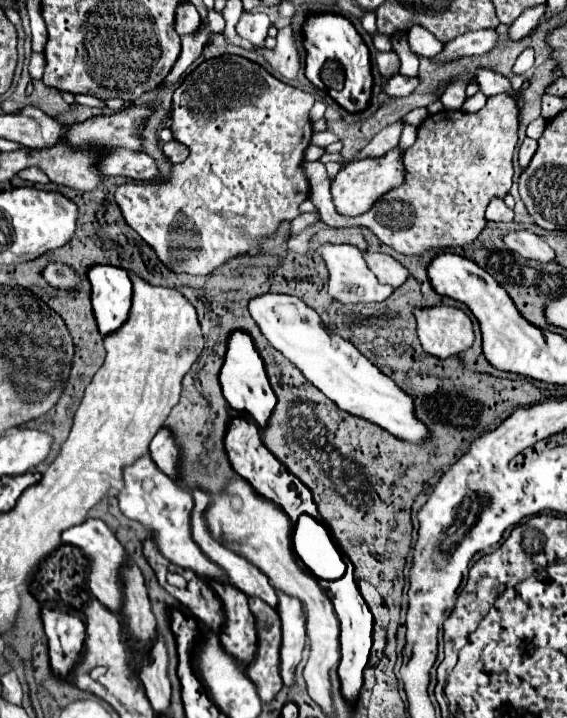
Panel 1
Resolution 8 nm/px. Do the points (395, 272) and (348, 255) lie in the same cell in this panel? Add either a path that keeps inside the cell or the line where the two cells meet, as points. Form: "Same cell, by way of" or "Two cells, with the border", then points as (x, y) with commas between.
Two cells, with the border (363, 250), (364, 260), (368, 268), (378, 279), (378, 282), (383, 285), (393, 286), (395, 289)

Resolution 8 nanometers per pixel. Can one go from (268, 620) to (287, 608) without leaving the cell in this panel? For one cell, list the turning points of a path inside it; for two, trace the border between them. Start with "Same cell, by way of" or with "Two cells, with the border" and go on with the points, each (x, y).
Two cells, with the border (276, 609), (276, 612), (278, 613), (281, 622), (282, 643), (279, 651), (280, 674), (282, 675), (282, 680), (285, 689)

